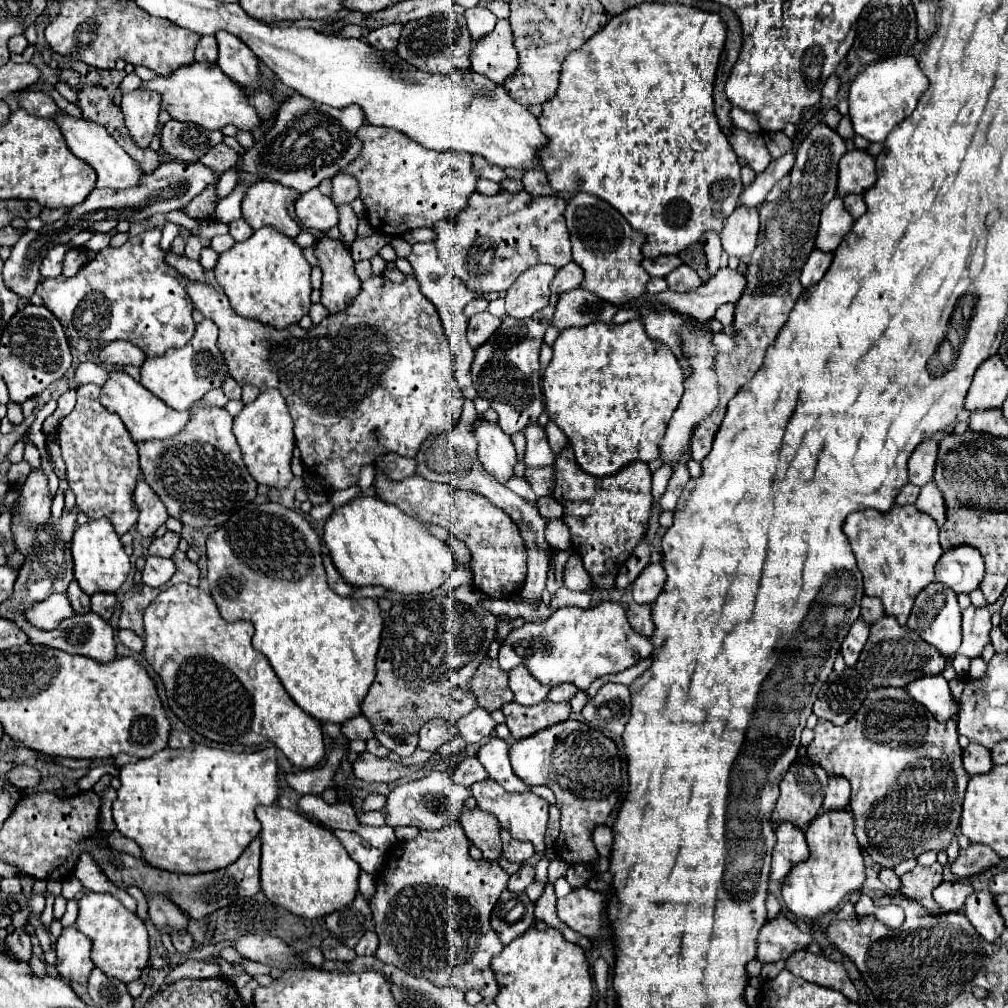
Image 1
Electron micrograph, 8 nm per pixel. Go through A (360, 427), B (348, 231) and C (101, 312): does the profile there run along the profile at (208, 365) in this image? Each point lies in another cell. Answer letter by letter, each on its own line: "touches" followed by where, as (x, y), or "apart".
A: touches (216, 344)
B: apart
C: touches (174, 347)

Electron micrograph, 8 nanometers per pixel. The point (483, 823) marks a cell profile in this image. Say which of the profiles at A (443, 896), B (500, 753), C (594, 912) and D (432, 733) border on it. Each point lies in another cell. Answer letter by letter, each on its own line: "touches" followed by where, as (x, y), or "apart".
A: touches (463, 831)
B: apart
C: apart
D: apart

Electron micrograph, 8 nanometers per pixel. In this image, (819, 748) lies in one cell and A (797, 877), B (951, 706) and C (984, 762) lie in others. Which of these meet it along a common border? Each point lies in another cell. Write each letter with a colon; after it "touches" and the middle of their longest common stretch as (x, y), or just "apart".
A: touches (853, 830)
B: touches (920, 703)
C: touches (967, 771)

